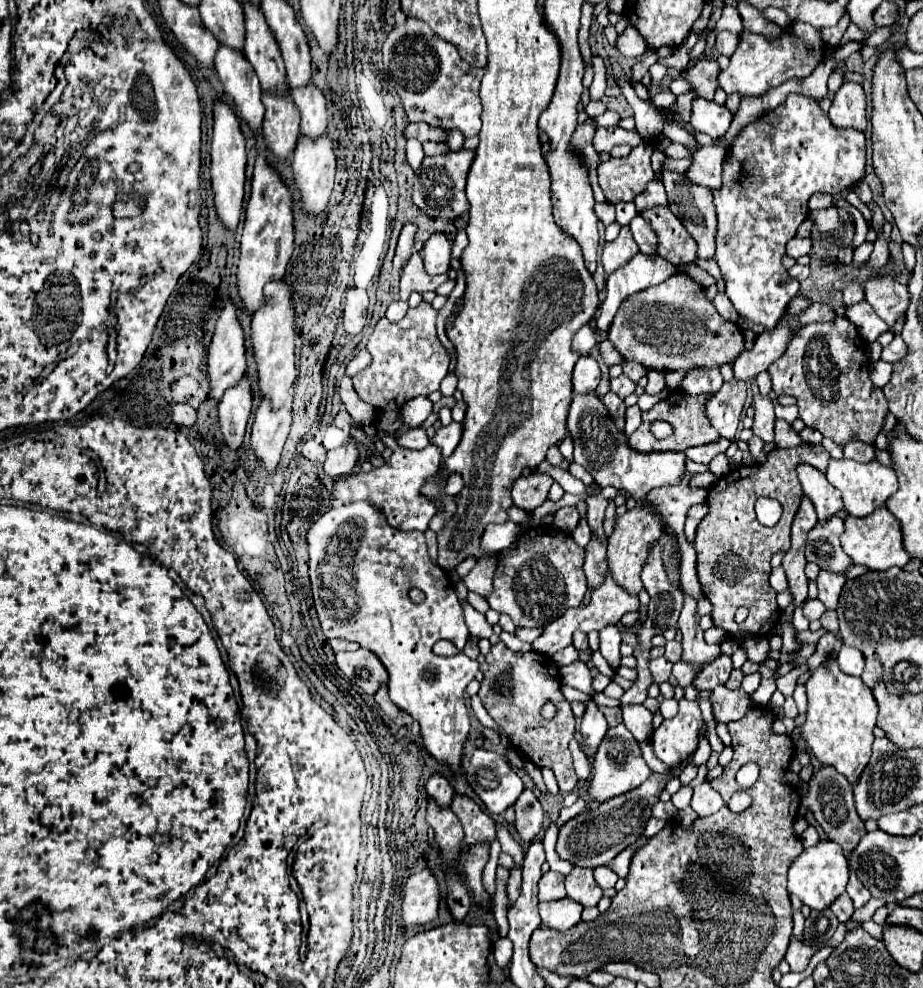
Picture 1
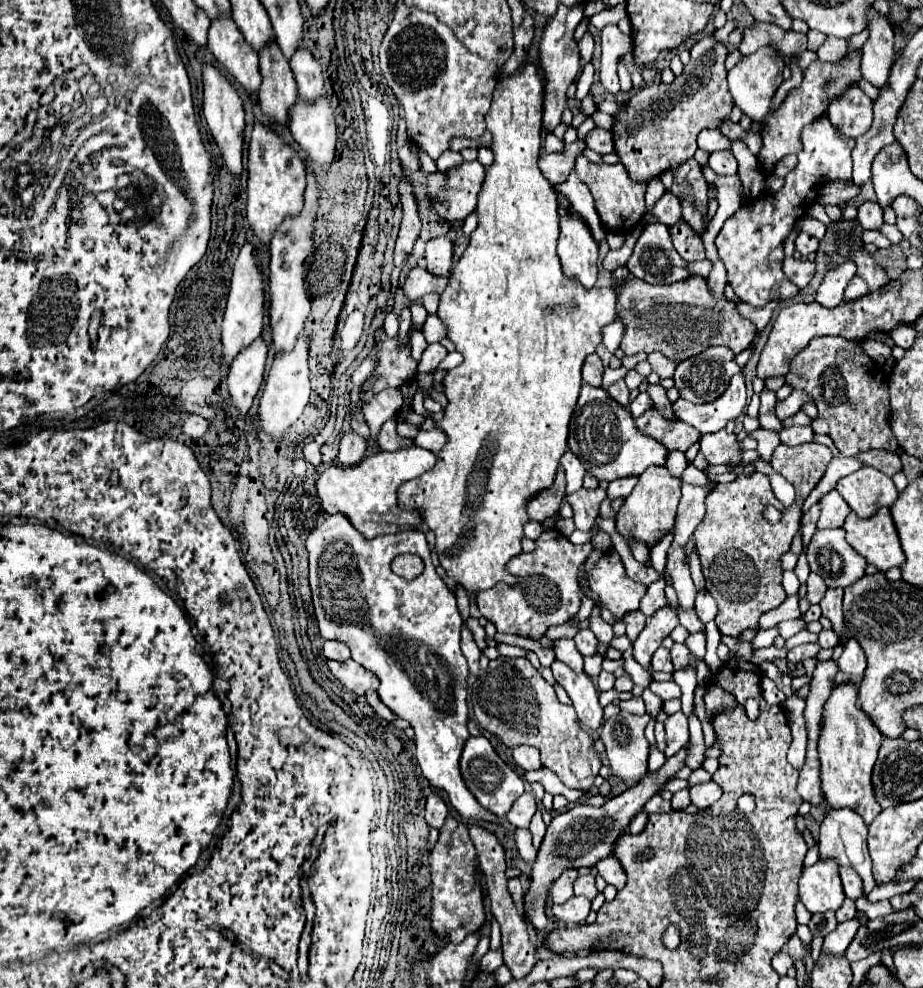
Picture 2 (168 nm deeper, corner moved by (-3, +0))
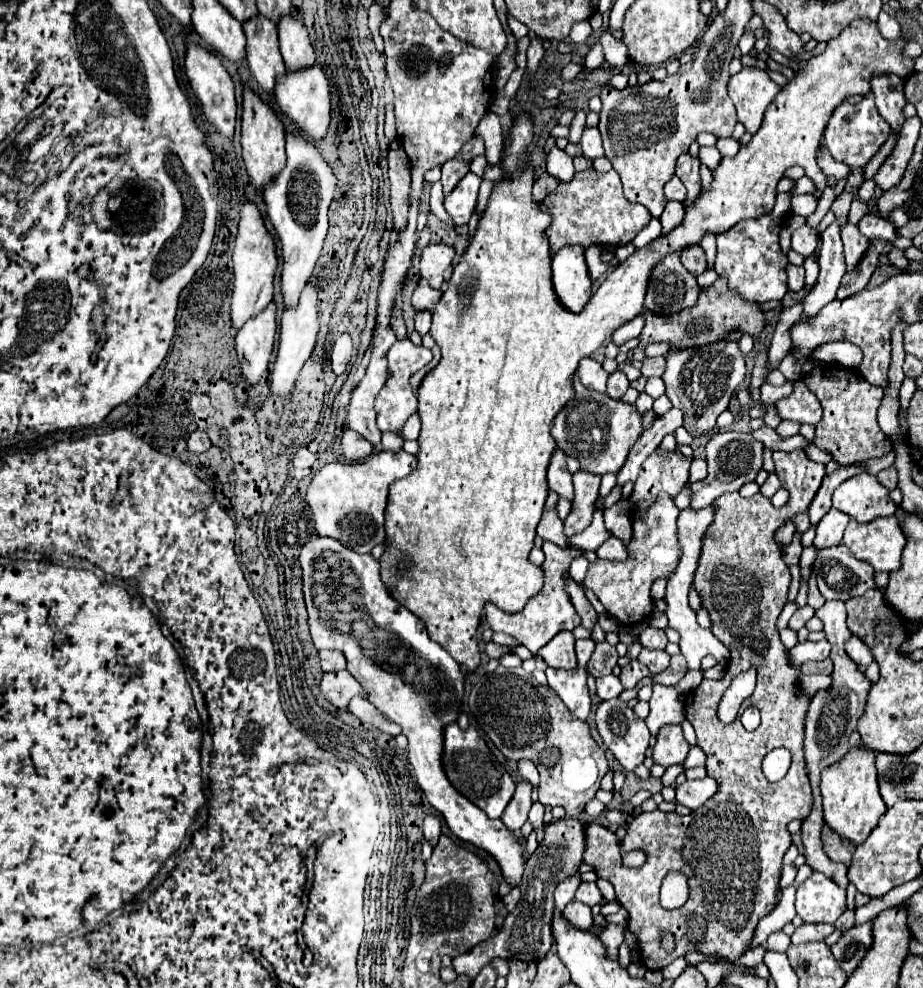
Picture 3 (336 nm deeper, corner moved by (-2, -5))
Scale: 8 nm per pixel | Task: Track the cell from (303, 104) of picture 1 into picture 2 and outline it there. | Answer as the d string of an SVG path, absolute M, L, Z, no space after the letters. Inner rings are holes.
M299 46L291 56L289 64L297 80L299 96L307 102L317 100L323 94L323 74L319 60L315 60L315 56L307 48Z

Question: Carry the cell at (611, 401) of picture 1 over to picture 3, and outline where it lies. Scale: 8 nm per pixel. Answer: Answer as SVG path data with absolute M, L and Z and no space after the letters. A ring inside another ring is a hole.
M616 371L616 373L612 373L608 377L608 391L606 393L612 399L622 399L622 395L626 393L626 389L628 389L628 379L626 379L626 375L622 371Z

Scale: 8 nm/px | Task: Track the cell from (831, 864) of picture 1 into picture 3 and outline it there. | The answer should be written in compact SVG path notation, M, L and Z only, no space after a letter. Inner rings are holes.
M822 873L800 883L796 911L806 923L834 923L846 909L846 891Z

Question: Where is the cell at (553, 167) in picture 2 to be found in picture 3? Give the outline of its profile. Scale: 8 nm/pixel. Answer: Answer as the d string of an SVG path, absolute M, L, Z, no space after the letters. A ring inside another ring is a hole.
M544 171L538 179L536 179L536 183L534 183L534 191L532 191L532 195L534 195L534 199L536 201L542 201L550 191L554 191L556 187L558 187L558 179L556 177L552 177L548 171Z

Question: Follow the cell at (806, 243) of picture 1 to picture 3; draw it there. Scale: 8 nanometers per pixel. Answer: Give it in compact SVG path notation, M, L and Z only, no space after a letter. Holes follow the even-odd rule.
M804 225L792 233L792 249L798 251L800 255L808 257L816 251L816 247L818 247L816 231L812 231L808 225Z

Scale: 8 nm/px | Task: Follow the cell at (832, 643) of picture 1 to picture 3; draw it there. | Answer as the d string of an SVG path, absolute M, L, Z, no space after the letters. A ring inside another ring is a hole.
M822 639L818 643L812 643L812 641L798 643L796 647L792 647L788 651L788 659L790 659L792 667L800 667L806 661L822 661L828 655L830 655L830 643L826 639Z

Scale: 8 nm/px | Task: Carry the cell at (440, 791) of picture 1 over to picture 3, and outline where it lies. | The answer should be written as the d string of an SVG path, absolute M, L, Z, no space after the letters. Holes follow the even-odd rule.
M426 815L424 817L424 839L430 841L430 845L434 847L438 843L438 837L442 833L442 823L436 815Z

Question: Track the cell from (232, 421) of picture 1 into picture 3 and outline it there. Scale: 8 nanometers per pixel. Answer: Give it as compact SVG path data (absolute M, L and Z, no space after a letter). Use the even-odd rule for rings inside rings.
M270 303L260 315L250 319L240 329L240 333L236 333L238 363L242 367L242 379L248 383L248 387L258 385L258 381L268 369L276 333L274 317L276 317L276 305Z

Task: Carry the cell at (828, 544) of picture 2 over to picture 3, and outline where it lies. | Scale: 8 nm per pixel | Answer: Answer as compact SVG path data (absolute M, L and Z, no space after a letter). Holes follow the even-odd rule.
M844 545L818 549L814 575L824 599L846 601L874 587L874 569L866 561L858 561Z

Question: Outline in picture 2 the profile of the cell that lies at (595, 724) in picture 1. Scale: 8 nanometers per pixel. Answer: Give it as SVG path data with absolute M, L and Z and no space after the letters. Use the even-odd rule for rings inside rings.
M555 660L551 664L551 672L553 672L555 680L569 694L581 724L585 724L591 730L597 730L601 724L601 718L603 718L603 706L599 704L597 690L593 686L591 678L585 672L575 674L569 666L561 664L559 660Z

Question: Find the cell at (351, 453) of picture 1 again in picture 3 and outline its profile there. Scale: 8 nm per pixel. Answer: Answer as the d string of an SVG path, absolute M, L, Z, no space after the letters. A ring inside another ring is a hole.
M352 429L344 431L340 445L342 445L342 457L348 461L362 461L374 451L372 443L366 441L360 433L356 433Z

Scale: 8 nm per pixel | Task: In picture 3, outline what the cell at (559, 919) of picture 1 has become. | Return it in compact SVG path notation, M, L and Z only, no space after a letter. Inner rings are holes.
M572 901L566 905L566 909L562 913L564 913L564 919L568 919L568 923L572 923L572 927L574 925L578 929L590 929L592 927L592 911L584 903Z

